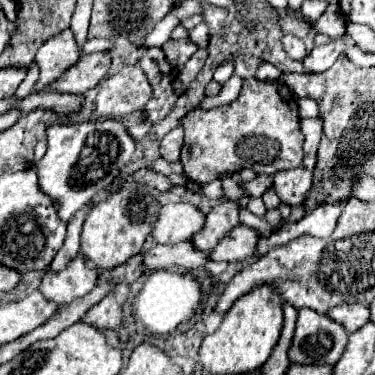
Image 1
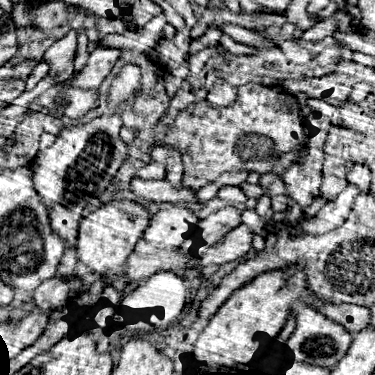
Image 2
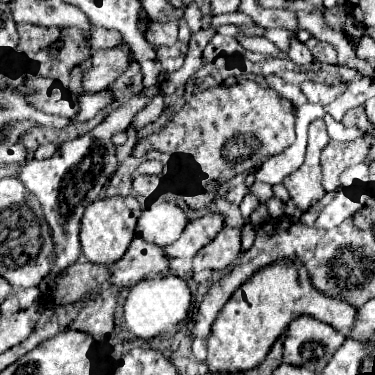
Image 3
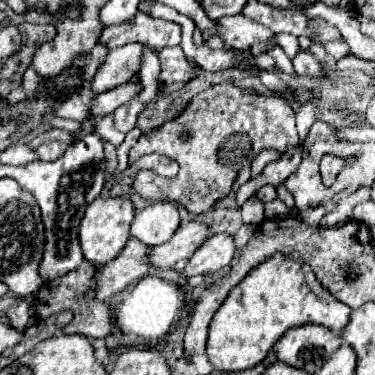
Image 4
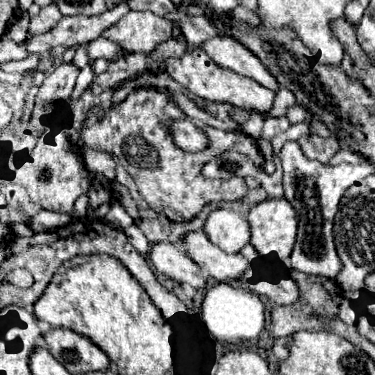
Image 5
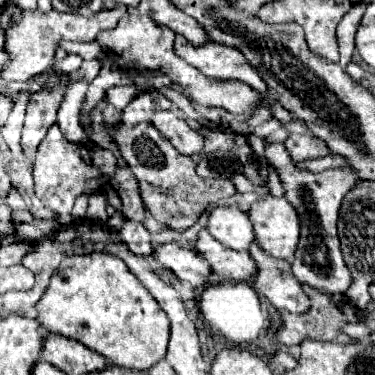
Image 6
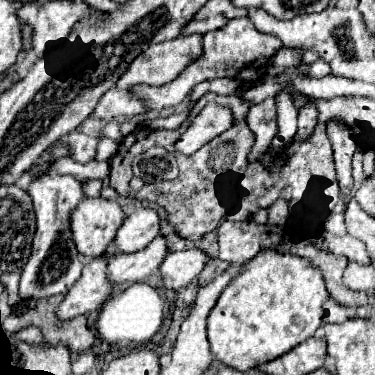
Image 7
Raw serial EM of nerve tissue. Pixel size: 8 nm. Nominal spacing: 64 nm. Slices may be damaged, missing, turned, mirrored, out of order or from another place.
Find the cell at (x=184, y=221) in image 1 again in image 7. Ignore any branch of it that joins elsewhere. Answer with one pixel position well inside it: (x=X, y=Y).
(x=138, y=231)

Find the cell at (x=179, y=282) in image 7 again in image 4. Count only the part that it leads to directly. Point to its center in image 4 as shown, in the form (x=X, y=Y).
(x=218, y=252)

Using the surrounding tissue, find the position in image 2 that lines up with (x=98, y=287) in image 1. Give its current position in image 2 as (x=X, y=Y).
(x=95, y=292)

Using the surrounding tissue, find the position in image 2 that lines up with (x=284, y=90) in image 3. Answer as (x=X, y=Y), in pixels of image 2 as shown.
(x=285, y=92)

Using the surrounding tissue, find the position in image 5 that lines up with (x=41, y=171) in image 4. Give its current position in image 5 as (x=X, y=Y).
(x=336, y=170)

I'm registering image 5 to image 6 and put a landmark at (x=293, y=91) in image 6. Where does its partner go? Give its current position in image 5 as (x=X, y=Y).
(x=297, y=89)

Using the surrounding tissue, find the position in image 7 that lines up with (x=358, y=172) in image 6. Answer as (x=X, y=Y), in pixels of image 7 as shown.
(x=16, y=172)

